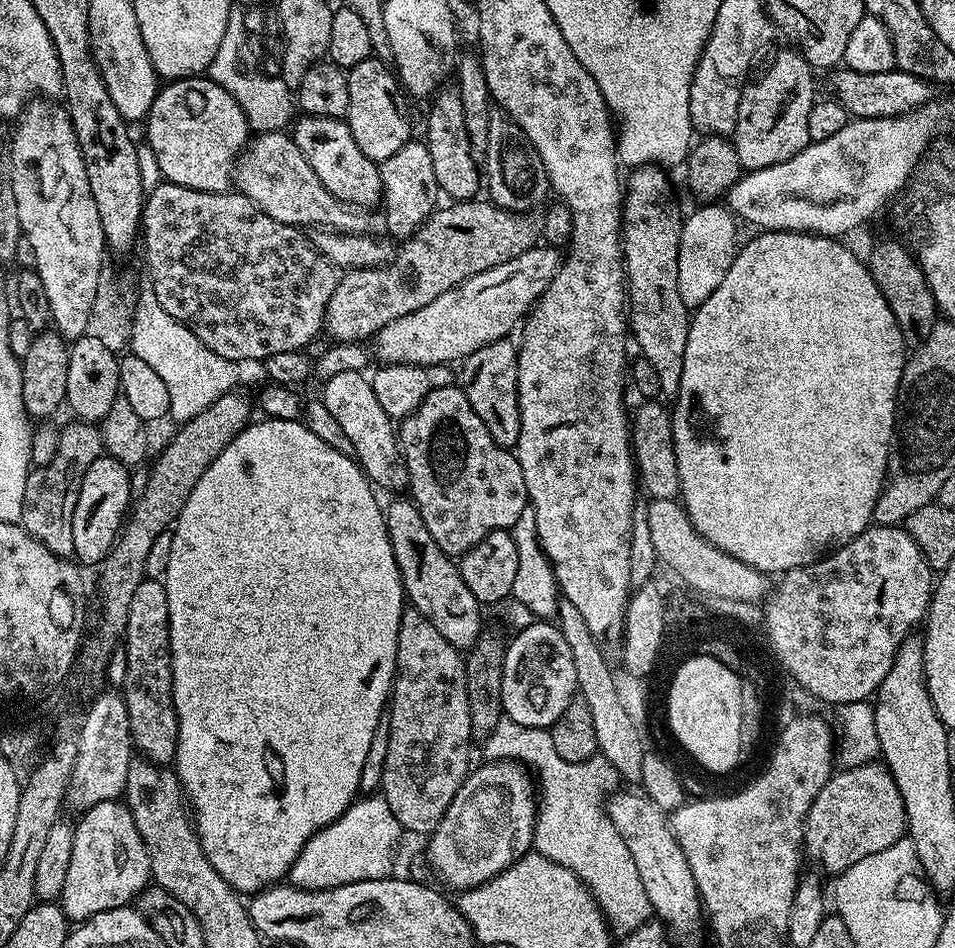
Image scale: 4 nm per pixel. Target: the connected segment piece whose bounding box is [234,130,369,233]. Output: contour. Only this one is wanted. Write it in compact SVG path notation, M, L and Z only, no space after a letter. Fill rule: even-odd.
M287 131L262 132L251 137L234 169L234 188L258 207L283 224L294 224L301 230L331 230L363 233L368 224L367 211L343 204L318 182L310 162L298 150Z

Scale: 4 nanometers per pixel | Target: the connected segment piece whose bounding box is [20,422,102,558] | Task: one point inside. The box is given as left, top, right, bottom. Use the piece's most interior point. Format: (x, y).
(51, 491)

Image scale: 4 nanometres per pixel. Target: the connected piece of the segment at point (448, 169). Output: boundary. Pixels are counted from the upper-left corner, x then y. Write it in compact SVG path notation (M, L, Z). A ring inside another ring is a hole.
M456 86L451 87L445 87L431 101L433 104L428 108L426 143L430 150L430 158L434 162L434 178L438 178L440 191L445 197L449 196L449 201L455 202L473 199L479 193L476 192L479 188L481 191L482 168L481 165L480 168L476 165L477 153L466 134L466 114L462 110L460 89Z

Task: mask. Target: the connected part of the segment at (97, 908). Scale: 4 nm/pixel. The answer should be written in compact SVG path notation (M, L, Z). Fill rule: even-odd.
M103 800L83 809L80 821L75 821L74 850L70 850L70 866L66 870L66 886L58 901L69 921L83 922L94 914L115 908L127 908L139 897L152 880L152 863L148 847L134 826L127 803Z

